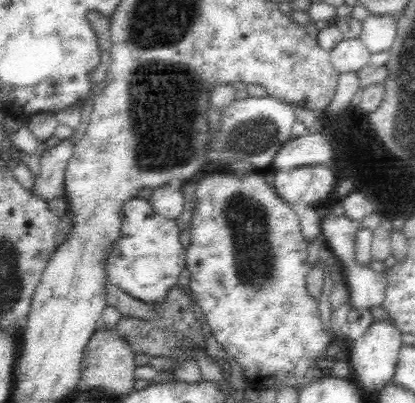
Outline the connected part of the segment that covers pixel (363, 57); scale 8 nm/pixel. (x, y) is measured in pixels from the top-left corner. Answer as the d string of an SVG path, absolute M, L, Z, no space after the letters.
M358 36L342 39L331 51L330 62L339 73L358 72L364 65L370 63L371 52Z

